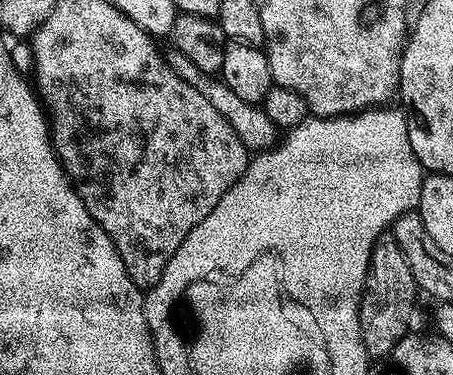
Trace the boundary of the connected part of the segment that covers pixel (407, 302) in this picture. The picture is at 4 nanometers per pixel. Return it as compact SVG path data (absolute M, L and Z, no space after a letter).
M386 232L377 237L373 246L369 271L365 277L365 286L361 289L361 307L359 308L359 328L363 336L363 348L367 348L370 359L388 359L390 352L410 333L409 317L413 314L413 301L419 298L411 268L407 268L407 256L399 252L392 233Z

